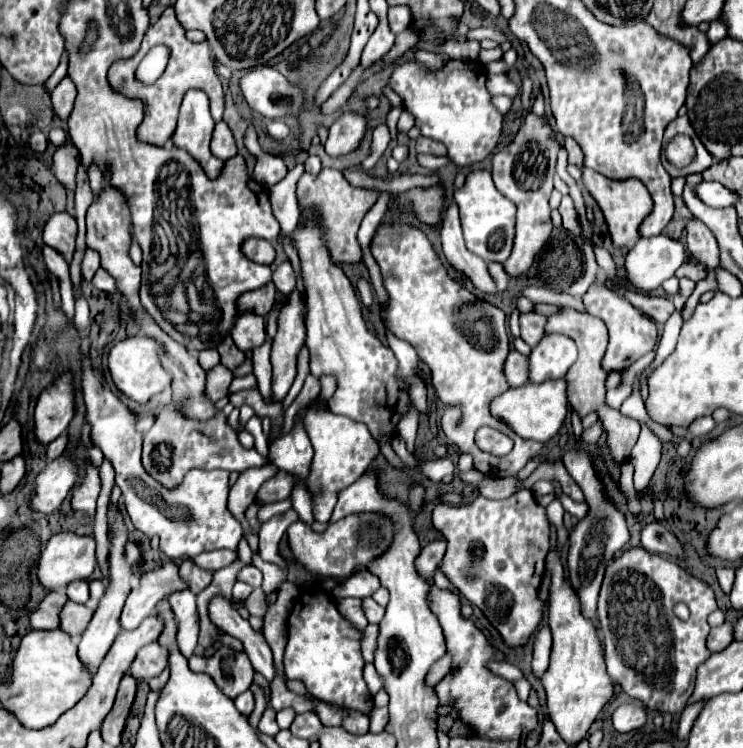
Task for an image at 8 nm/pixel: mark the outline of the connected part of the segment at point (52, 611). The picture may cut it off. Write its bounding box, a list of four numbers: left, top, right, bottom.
[29,592,67,630]

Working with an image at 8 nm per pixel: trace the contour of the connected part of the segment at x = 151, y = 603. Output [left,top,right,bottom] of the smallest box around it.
[121,562,187,630]

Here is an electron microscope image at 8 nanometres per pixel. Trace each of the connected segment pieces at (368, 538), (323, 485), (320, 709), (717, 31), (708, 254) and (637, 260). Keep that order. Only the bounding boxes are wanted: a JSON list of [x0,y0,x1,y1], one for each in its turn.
[[287,514,393,578],[295,408,379,522],[311,698,341,726],[707,22,727,46],[685,218,719,268],[625,236,683,292]]

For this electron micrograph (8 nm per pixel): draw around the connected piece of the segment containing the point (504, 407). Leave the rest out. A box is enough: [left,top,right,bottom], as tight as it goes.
[489,380,567,442]

